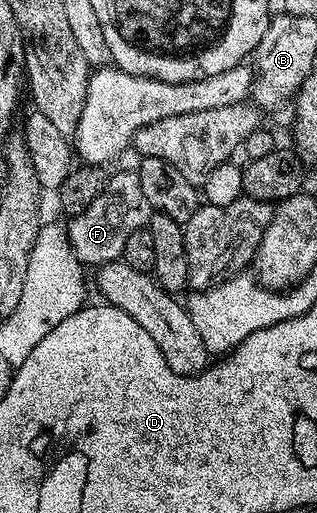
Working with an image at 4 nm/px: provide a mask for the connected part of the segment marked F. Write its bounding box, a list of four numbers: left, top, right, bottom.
[69,171,152,266]

